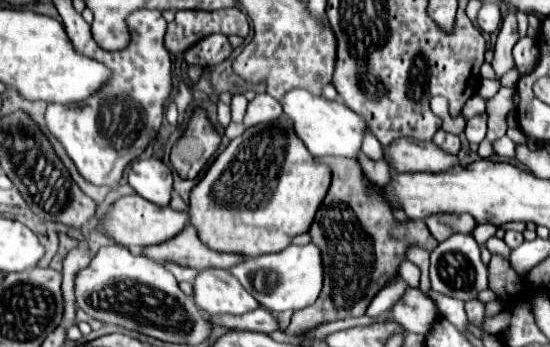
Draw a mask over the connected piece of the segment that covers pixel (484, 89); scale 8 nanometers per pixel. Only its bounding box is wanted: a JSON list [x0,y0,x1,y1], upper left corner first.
[478,79,500,99]

